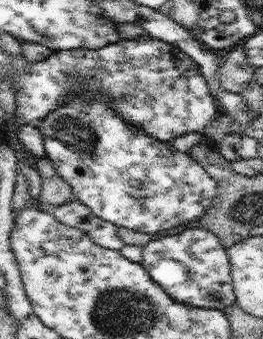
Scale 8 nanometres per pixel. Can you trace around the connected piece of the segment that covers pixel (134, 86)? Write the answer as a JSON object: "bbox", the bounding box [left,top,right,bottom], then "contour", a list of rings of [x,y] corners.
{"bbox":[16,36,220,142],"contour":[[[151,36],[136,39],[122,39],[115,44],[91,50],[89,48],[69,49],[55,52],[41,61],[27,62],[26,71],[16,82],[17,123],[38,123],[47,118],[53,110],[62,107],[70,97],[70,80],[83,81],[92,93],[101,89],[112,96],[115,112],[132,124],[135,129],[143,129],[156,139],[170,142],[175,137],[200,132],[203,134],[207,124],[213,122],[220,112],[220,106],[212,95],[206,78],[201,74],[198,64],[177,45]]]}

